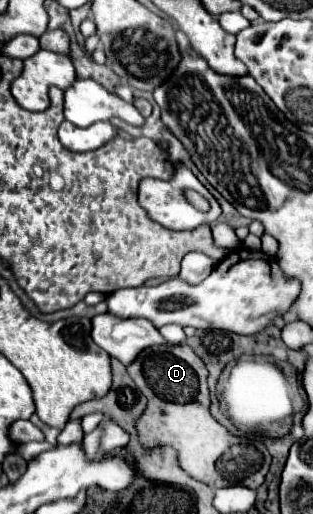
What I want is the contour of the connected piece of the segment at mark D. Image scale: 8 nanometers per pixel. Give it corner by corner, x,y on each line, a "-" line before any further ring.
168,345
144,349
130,365
128,373
138,391
148,399
144,415
136,423
138,441
146,451
168,445
176,449
180,467
196,481
204,481
212,489
224,487
226,481
216,471
220,455
238,443
208,411
210,395
206,385
206,367
188,345

